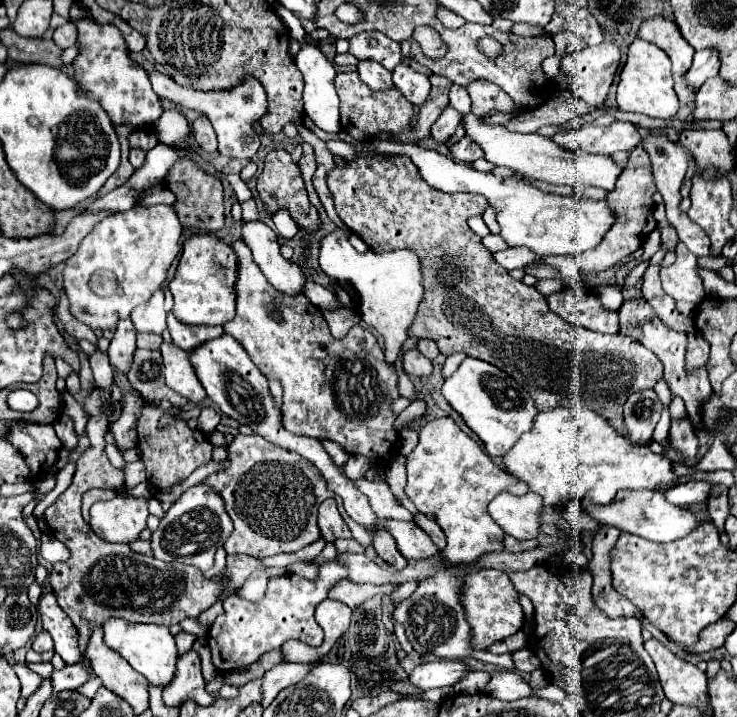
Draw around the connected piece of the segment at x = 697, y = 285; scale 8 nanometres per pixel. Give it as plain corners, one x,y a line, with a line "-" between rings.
684,243
676,245
676,261
670,267
660,267
662,287
676,301
702,303
706,299
702,277
698,275
698,259

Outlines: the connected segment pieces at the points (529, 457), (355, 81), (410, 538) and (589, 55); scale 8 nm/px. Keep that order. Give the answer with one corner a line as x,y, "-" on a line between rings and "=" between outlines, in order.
556,407
552,411
540,411
534,419
532,431
524,433
518,443
504,455
504,465
508,473
526,481
530,491
544,497
544,505
556,505
570,499
592,499
592,503
610,503
618,489
656,489
676,479
672,463
660,459
650,447
634,447
598,413
586,407
=
356,71
352,73
340,73
334,79
336,93
340,97
340,123
342,131
348,133
356,141
370,141
378,137
380,133
398,135
404,131
410,131
412,119
414,119
414,105
396,91
396,87
388,91
372,91
368,89
=
382,519
380,523
388,527
388,533
396,539
396,545
404,557
426,559
436,553
436,545
416,523
396,521
396,519
=
602,43
598,47
586,47
578,53
570,53
562,57
562,71
570,77
570,85
576,91
580,99
584,99
588,105
602,105
608,93
608,87
612,83
614,71
620,61
620,49
614,43

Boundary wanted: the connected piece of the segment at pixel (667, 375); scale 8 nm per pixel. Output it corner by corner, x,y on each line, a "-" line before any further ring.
642,297
624,301
618,315
620,315
620,333
630,335
632,339
640,341
644,347
648,347
650,351
654,351
660,357
664,367
663,377
668,384
668,389
670,389
672,395
680,396
686,401
686,411
688,411
692,423
700,423
700,415
698,415
700,405
712,395
712,387
710,387
706,369
698,369
698,371
692,371
692,373
686,373
686,369
684,369
686,333
676,333
676,331
670,331
668,327
664,327
664,323
656,317
652,307
648,307

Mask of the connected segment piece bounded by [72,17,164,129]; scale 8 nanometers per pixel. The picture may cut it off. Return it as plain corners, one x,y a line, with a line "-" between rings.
90,17
72,19
72,23
78,31
76,39
78,55
72,61
78,95
96,99
112,119
114,127
118,125
126,125
132,129
152,127
164,113
162,99
152,91
148,73
136,61
130,59
120,29
116,29
114,23
96,23

